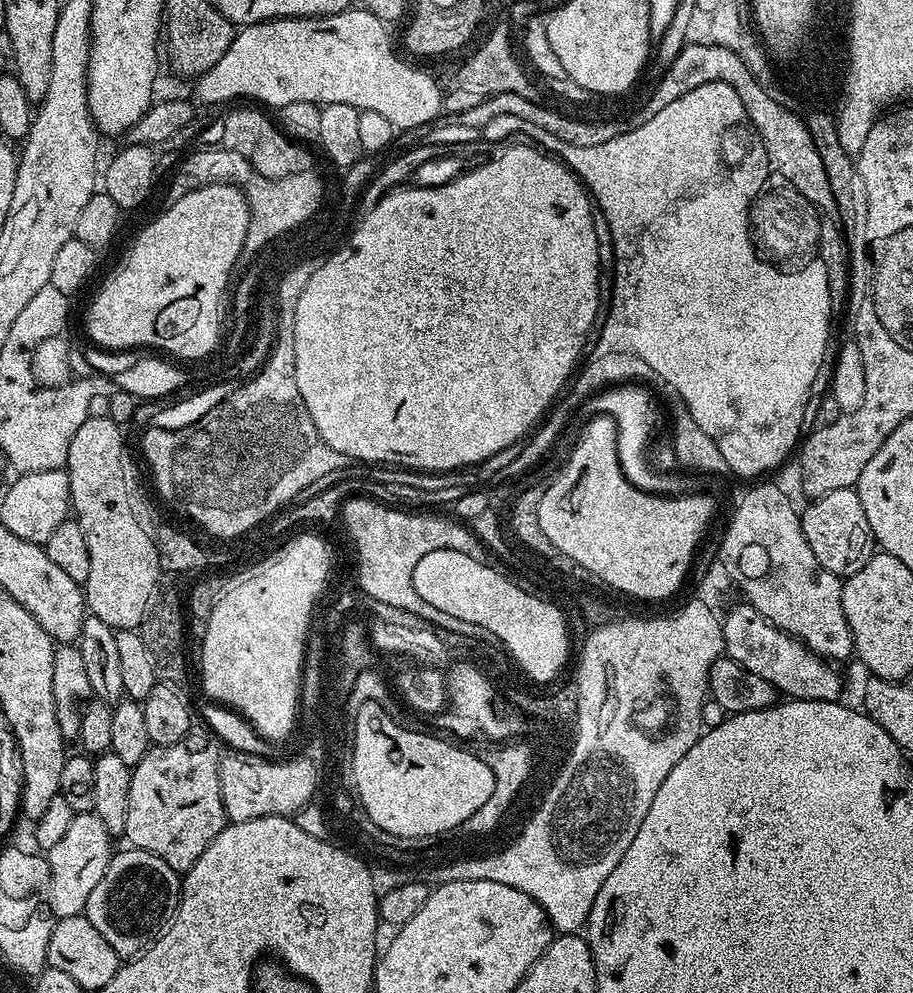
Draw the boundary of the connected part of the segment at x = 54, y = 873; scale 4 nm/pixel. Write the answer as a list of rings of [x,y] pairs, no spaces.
[[[95,812],[73,815],[65,836],[46,852],[50,870],[48,901],[52,907],[53,917],[79,916],[83,913],[86,902],[90,902],[94,886],[102,882],[102,874],[106,874],[108,861],[114,855],[112,844],[114,844],[113,837],[109,836],[106,826],[102,826]]]

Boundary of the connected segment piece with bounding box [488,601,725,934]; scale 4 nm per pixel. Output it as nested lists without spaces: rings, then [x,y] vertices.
[[[699,602],[699,604],[692,604],[692,608],[686,609],[684,616],[679,616],[677,620],[660,620],[660,624],[615,624],[613,628],[604,628],[604,632],[596,632],[596,636],[592,636],[592,640],[588,644],[588,652],[584,652],[584,657],[580,664],[575,665],[576,681],[574,681],[574,688],[580,691],[580,726],[574,730],[574,739],[576,745],[574,746],[574,754],[572,760],[566,762],[565,777],[558,778],[554,794],[550,798],[540,816],[535,818],[534,824],[530,826],[529,832],[525,833],[524,840],[519,840],[516,843],[516,848],[510,849],[505,856],[496,856],[492,859],[490,864],[490,882],[502,882],[502,886],[514,886],[514,890],[522,890],[522,894],[530,894],[530,898],[534,898],[542,906],[542,910],[548,916],[548,921],[551,922],[553,929],[560,934],[576,934],[587,925],[590,918],[590,910],[594,906],[594,898],[598,898],[598,890],[602,890],[602,882],[606,882],[606,878],[610,878],[610,873],[613,872],[614,866],[618,866],[618,862],[622,862],[622,858],[626,854],[626,850],[630,850],[630,842],[634,842],[634,834],[638,834],[638,826],[642,826],[642,818],[646,818],[646,814],[650,810],[650,802],[654,802],[654,794],[658,794],[658,786],[662,786],[662,782],[666,782],[666,774],[670,774],[670,770],[674,770],[674,766],[678,766],[678,762],[682,762],[682,758],[686,758],[686,750],[690,750],[690,746],[694,746],[700,740],[702,735],[702,727],[700,723],[704,720],[704,699],[709,699],[710,693],[708,691],[708,675],[710,674],[710,666],[714,666],[714,662],[719,660],[721,656],[725,655],[724,651],[724,626],[721,617],[716,613],[714,608],[707,605],[706,602]]]

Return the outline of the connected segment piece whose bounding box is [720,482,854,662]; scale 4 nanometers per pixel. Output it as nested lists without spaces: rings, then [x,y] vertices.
[[[756,482],[752,489],[740,500],[728,529],[724,532],[724,541],[720,544],[722,563],[729,571],[731,583],[744,591],[743,599],[751,604],[762,618],[766,618],[774,627],[787,632],[795,640],[800,640],[810,651],[829,661],[844,660],[853,655],[852,631],[846,622],[842,610],[842,580],[828,572],[814,558],[806,534],[802,534],[800,512],[792,505],[792,500],[776,484]]]

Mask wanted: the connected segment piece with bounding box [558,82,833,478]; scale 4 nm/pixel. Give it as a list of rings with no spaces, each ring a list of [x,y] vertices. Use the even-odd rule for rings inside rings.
[[[706,82],[706,86],[698,86],[698,90],[690,91],[677,101],[670,102],[670,106],[658,110],[654,118],[637,125],[637,128],[629,127],[622,134],[610,138],[610,142],[601,142],[599,146],[570,146],[561,140],[558,142],[558,153],[563,163],[590,193],[602,220],[604,215],[608,232],[612,235],[612,252],[616,255],[616,277],[612,280],[612,309],[609,310],[608,317],[607,312],[603,317],[594,343],[603,352],[626,348],[644,356],[644,359],[667,376],[675,395],[680,400],[684,399],[683,407],[686,412],[692,415],[698,426],[718,444],[719,452],[726,458],[729,473],[733,477],[763,477],[760,476],[763,472],[774,471],[792,451],[792,455],[797,451],[801,443],[808,399],[812,396],[812,387],[820,376],[820,367],[823,366],[824,355],[828,352],[828,331],[833,323],[828,312],[826,292],[818,288],[788,288],[788,280],[784,276],[769,271],[767,267],[761,267],[749,251],[745,241],[745,205],[754,191],[765,187],[769,181],[767,178],[770,177],[770,169],[764,143],[757,136],[756,129],[749,124],[746,106],[742,106],[742,98],[738,96],[738,90],[734,90],[734,86],[726,86],[726,82]]]

